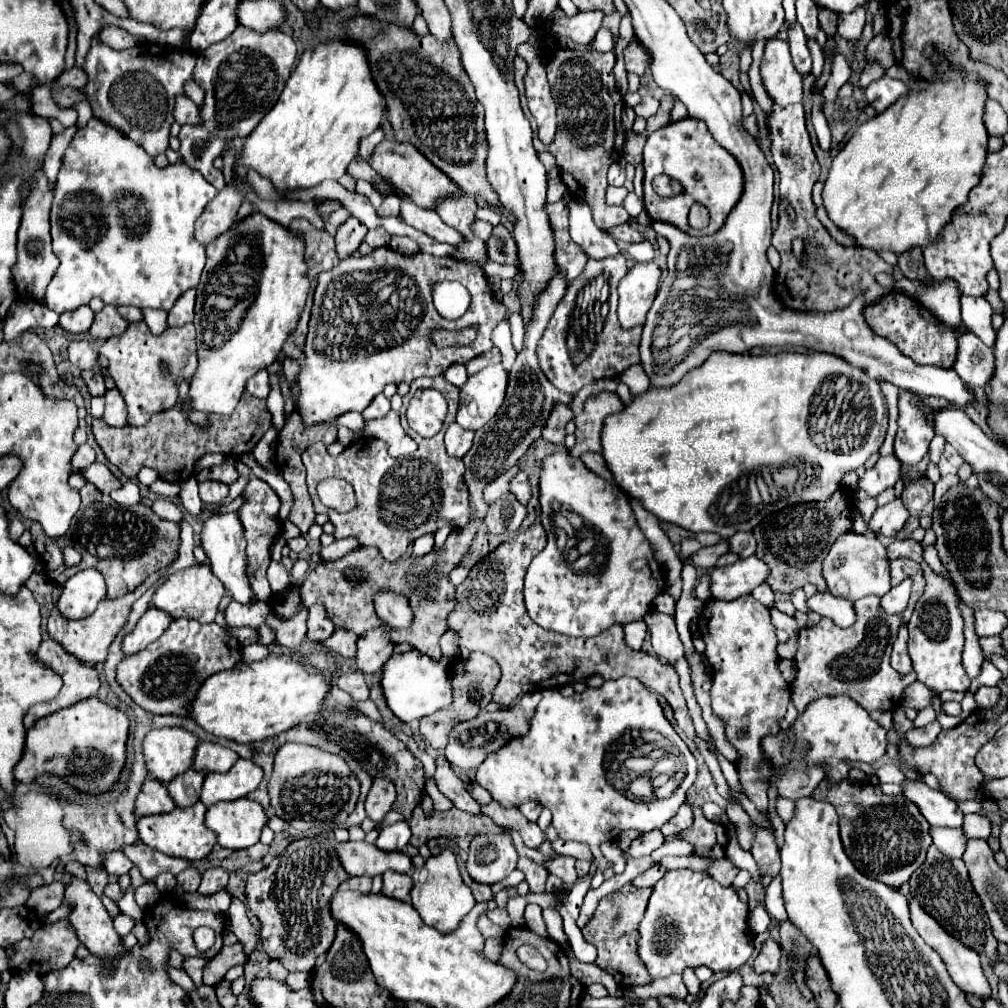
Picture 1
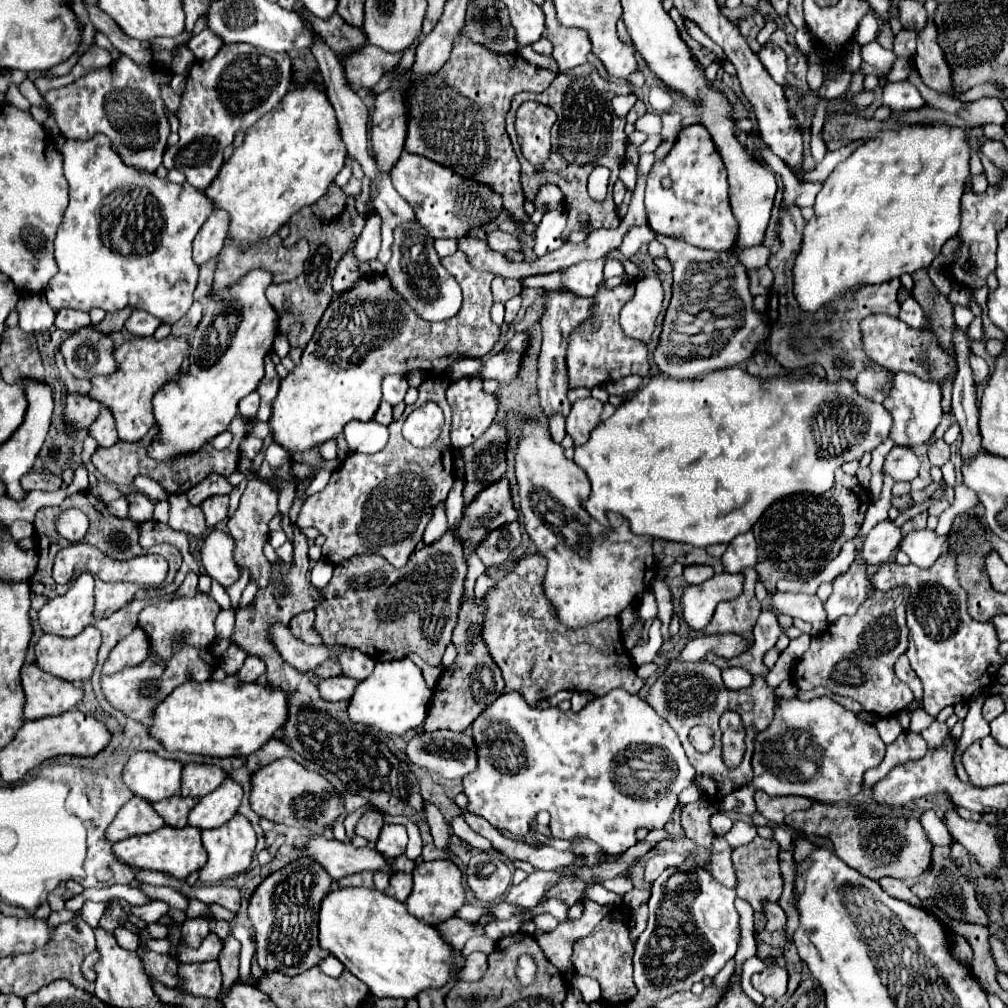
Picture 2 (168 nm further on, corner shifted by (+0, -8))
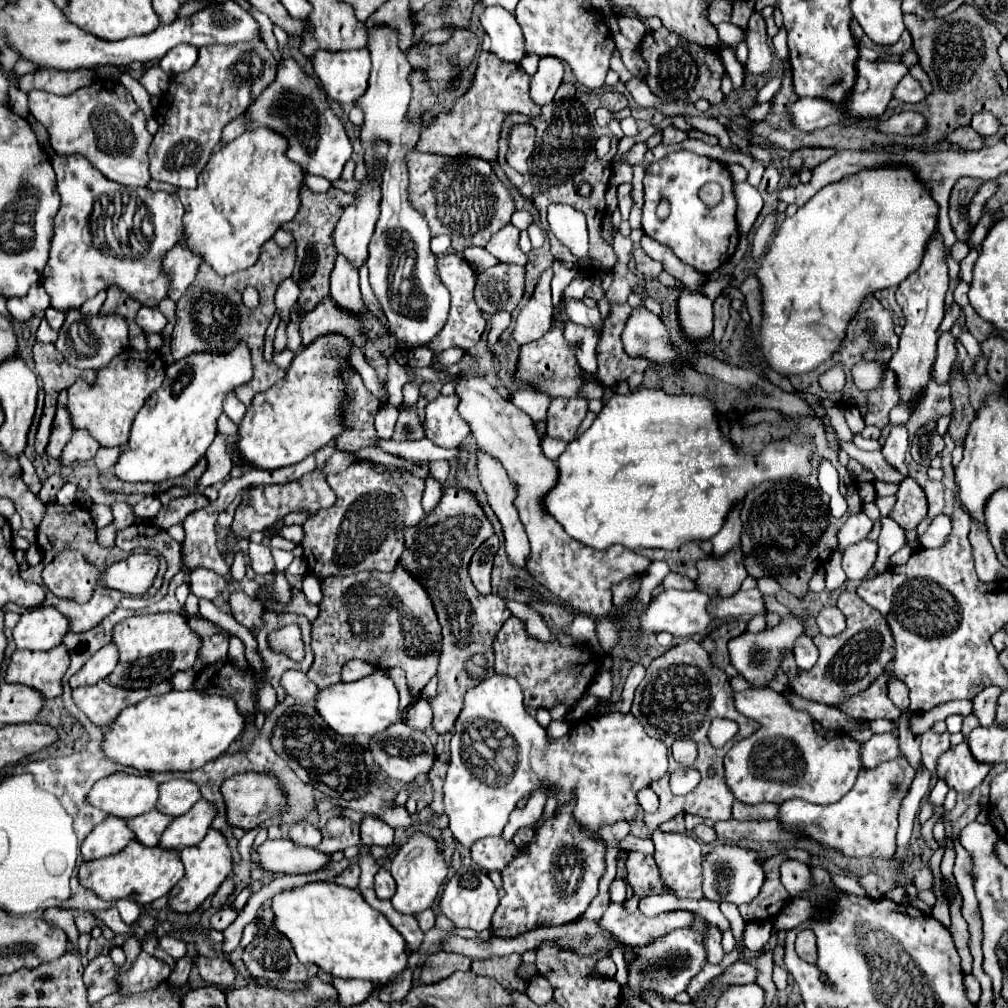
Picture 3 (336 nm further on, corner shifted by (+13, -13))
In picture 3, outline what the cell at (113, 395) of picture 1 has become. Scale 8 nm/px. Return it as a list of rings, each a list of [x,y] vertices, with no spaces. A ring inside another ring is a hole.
[[[73,432],[71,440],[67,442],[67,446],[63,448],[63,452],[59,456],[59,462],[61,462],[61,466],[71,466],[75,462],[93,460],[97,450],[99,450],[99,444],[95,444],[95,440],[91,440],[91,436],[87,436],[85,432]]]

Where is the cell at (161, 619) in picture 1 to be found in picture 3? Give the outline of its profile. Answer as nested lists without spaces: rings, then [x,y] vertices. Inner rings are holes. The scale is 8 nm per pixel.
[[[109,642],[99,652],[95,652],[75,676],[71,676],[69,680],[71,688],[79,688],[79,686],[87,686],[87,684],[105,680],[105,676],[111,674],[111,668],[115,668],[117,660],[119,660],[119,652],[115,652],[115,644]]]

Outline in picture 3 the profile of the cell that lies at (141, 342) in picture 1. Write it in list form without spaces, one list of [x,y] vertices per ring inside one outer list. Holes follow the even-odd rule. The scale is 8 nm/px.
[[[123,350],[107,366],[99,368],[99,376],[93,386],[73,384],[69,392],[67,412],[73,428],[87,430],[99,446],[125,446],[135,414],[143,408],[147,396],[161,388],[165,380],[165,364],[157,352],[135,352]]]

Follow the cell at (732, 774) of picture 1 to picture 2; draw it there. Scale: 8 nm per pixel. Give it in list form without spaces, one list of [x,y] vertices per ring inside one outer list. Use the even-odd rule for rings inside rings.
[[[779,827],[772,828],[774,832],[773,838],[779,843],[783,849],[792,849],[792,833],[786,832]]]

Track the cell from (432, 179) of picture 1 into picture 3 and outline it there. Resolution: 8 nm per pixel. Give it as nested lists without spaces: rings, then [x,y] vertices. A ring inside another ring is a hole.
[[[411,152],[407,162],[411,174],[411,204],[427,216],[433,236],[453,236],[455,252],[463,252],[469,246],[485,246],[495,232],[511,222],[511,214],[517,210],[515,200],[487,160],[477,156]]]

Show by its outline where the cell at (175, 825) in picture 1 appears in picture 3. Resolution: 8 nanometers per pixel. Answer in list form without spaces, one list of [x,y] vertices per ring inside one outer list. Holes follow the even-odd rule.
[[[131,842],[123,852],[103,858],[83,862],[79,866],[79,884],[91,890],[105,902],[117,902],[131,894],[135,894],[135,902],[139,906],[149,906],[153,900],[171,892],[171,888],[183,878],[183,864],[177,852],[165,852],[163,848],[143,848],[143,844]]]

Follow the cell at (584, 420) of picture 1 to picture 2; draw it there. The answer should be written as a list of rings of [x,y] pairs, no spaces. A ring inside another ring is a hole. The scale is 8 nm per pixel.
[[[594,397],[580,399],[572,405],[572,411],[566,419],[566,433],[574,439],[574,445],[584,445],[590,439],[592,429],[600,421],[602,407],[604,403]]]

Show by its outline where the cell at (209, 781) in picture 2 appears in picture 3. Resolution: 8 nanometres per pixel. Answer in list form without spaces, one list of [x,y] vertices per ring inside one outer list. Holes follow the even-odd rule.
[[[171,780],[159,786],[159,800],[155,810],[167,816],[181,816],[191,810],[195,802],[199,802],[199,788],[191,784],[189,780]]]

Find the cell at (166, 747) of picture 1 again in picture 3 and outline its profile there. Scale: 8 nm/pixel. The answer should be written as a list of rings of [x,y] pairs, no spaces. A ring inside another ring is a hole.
[[[117,772],[99,780],[87,794],[87,802],[109,816],[129,820],[155,808],[157,788],[159,784],[147,776]]]

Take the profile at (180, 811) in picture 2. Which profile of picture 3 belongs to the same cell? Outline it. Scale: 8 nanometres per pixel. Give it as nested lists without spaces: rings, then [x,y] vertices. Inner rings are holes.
[[[153,810],[143,816],[135,816],[135,818],[127,820],[127,828],[135,834],[137,842],[151,848],[151,846],[159,844],[159,836],[165,832],[169,822],[171,822],[171,816],[163,816]]]

